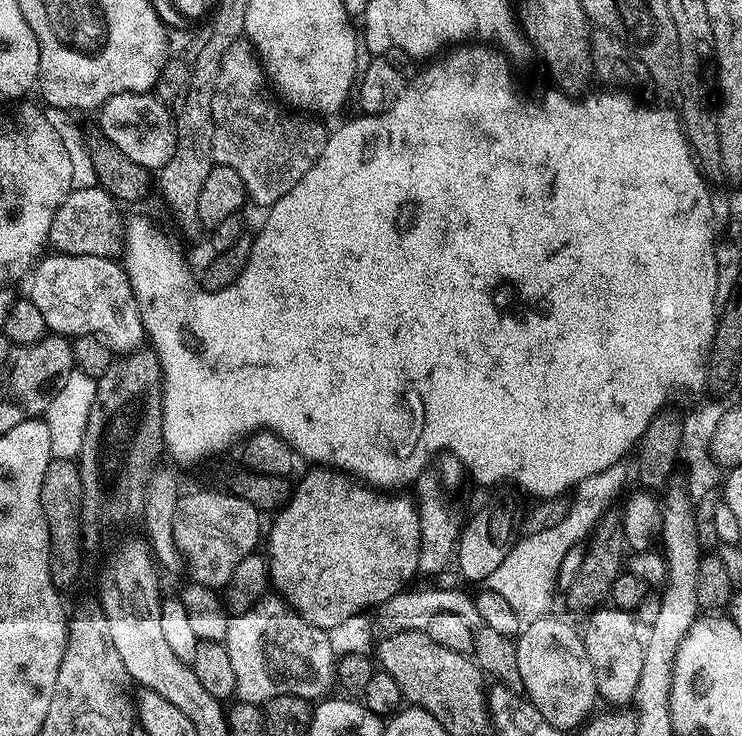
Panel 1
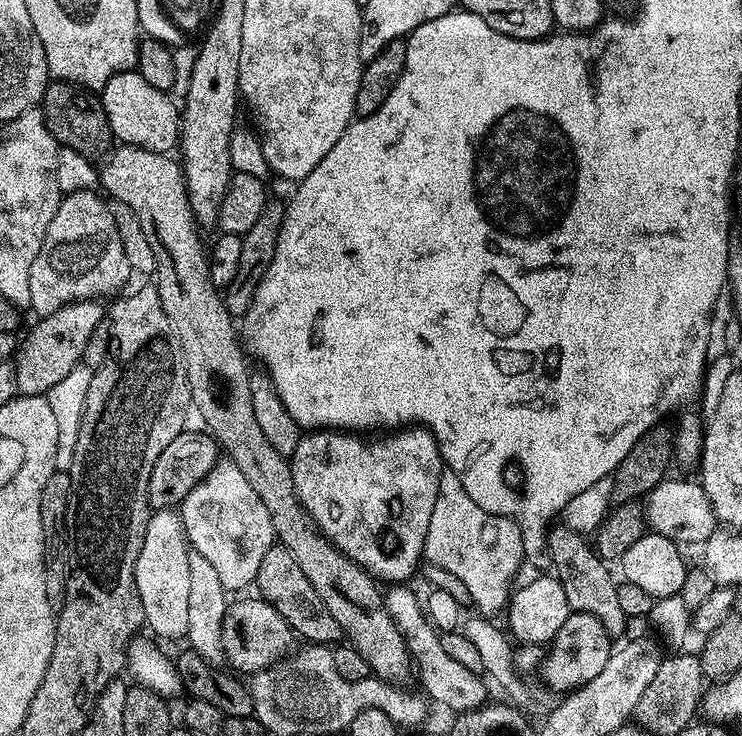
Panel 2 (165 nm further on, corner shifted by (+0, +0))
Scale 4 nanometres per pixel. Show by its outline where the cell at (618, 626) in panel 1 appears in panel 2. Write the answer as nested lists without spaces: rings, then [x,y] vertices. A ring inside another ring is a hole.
[[[562,522],[549,527],[547,548],[552,555],[554,575],[562,590],[566,590],[566,602],[571,611],[594,614],[594,618],[598,618],[598,622],[606,626],[609,636],[623,637],[626,617],[618,603],[617,577],[612,577],[612,572],[608,569],[611,567],[600,559],[595,547],[584,540],[587,539],[581,533],[570,530]]]

